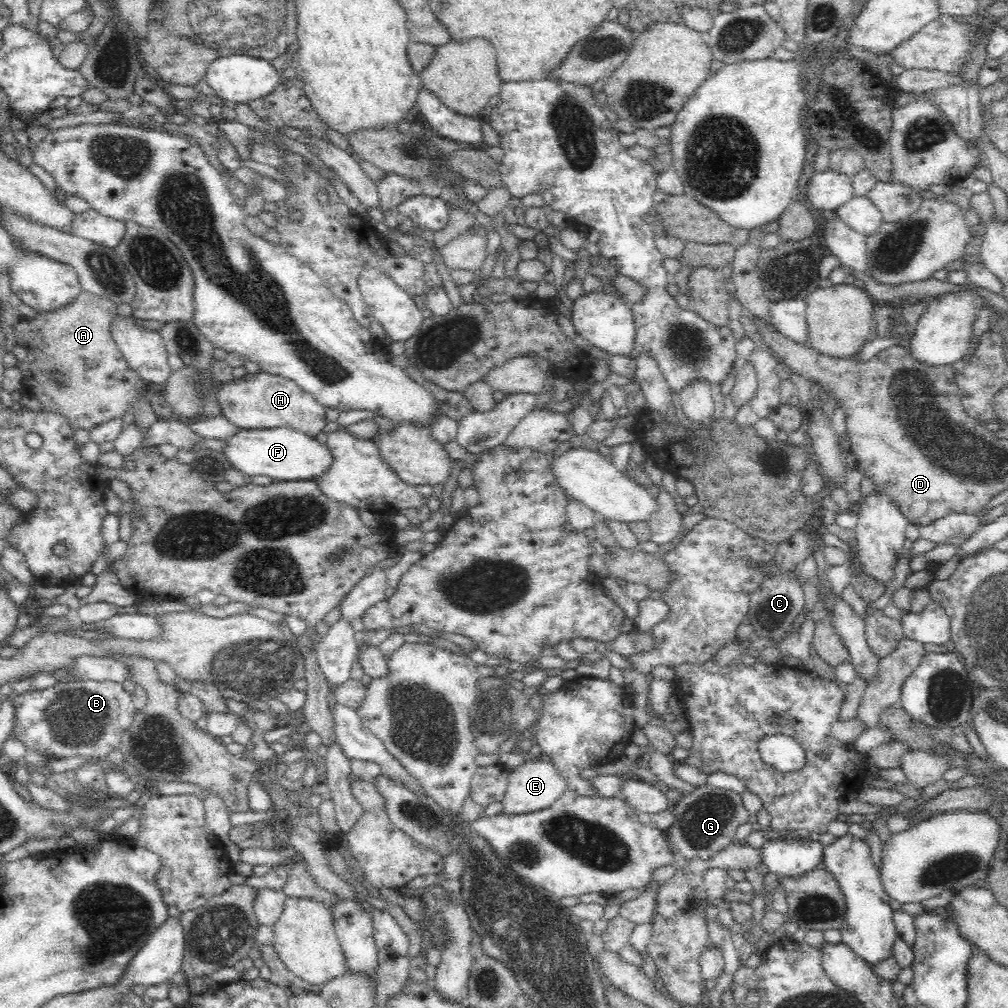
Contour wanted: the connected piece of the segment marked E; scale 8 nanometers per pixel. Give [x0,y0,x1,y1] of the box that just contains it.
[504,760,566,814]

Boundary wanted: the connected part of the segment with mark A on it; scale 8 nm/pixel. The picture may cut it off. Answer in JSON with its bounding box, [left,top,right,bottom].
[7,290,146,430]

